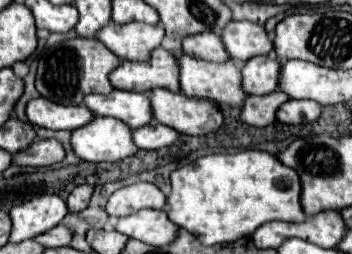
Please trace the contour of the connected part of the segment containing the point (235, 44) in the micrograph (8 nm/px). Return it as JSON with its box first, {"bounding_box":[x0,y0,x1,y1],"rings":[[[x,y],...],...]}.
{"bounding_box":[222,20,274,62],"rings":[[[250,20],[230,22],[222,30],[222,40],[230,58],[244,60],[244,62],[258,54],[268,54],[274,48],[264,26]]]}

